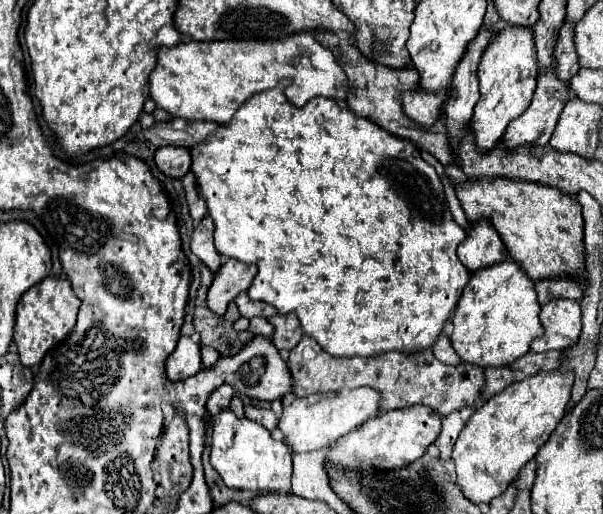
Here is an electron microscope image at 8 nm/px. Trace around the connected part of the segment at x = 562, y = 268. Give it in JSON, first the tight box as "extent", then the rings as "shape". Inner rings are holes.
{"extent":[454,176,584,282],"shape":[[[494,176],[486,180],[466,180],[456,184],[454,190],[468,220],[488,220],[506,244],[512,260],[518,262],[534,282],[566,274],[584,274],[582,206],[560,188]]]}

